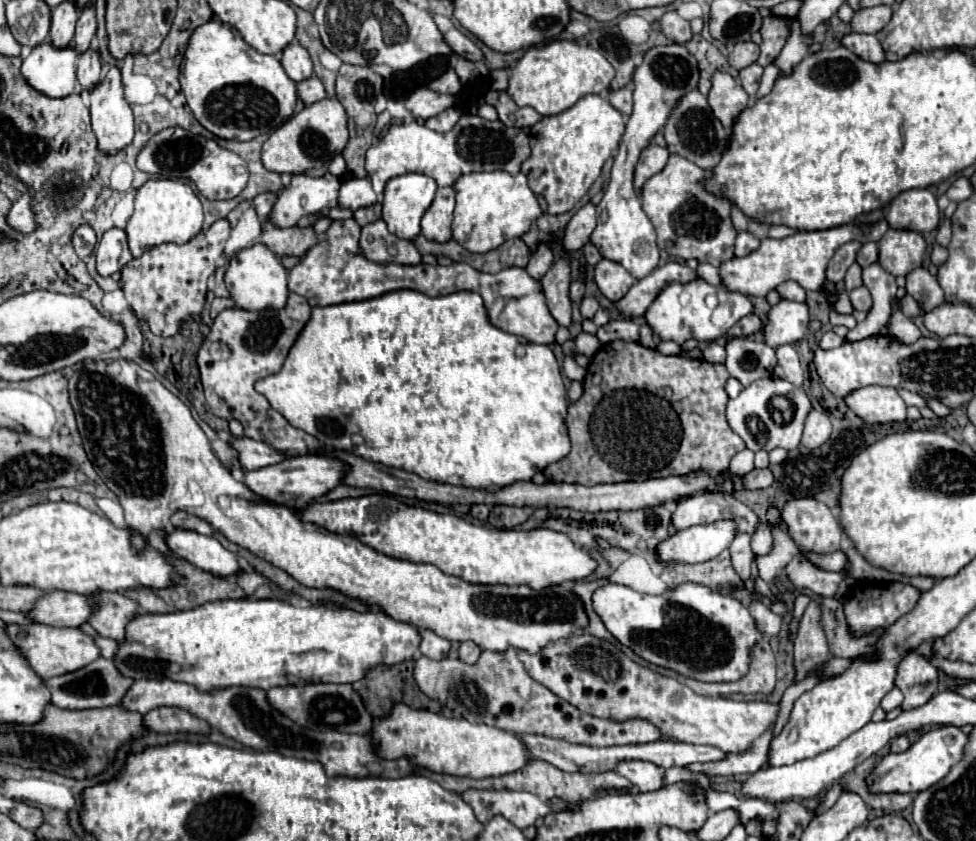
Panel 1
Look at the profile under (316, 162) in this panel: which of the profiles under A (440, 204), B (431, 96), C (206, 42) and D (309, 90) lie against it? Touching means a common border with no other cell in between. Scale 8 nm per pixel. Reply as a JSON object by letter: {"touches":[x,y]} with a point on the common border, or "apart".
{"A":"apart","B":"apart","C":{"touches":[281,125]},"D":{"touches":[316,100]}}

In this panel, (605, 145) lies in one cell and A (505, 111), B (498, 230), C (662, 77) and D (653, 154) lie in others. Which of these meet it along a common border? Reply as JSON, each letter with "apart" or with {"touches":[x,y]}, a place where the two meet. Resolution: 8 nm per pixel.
{"A":{"touches":[535,123]},"B":{"touches":[528,184]},"C":{"touches":[620,142]},"D":"apart"}

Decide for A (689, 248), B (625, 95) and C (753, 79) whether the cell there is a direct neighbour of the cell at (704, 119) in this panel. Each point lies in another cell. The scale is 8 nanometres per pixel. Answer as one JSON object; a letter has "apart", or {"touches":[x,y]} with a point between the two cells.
{"A":{"touches":[691,161]},"B":"apart","C":"apart"}

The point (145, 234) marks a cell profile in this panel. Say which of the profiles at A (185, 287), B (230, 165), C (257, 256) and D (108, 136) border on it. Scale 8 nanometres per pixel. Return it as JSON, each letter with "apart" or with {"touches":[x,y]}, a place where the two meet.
{"A":{"touches":[167,241]},"B":{"touches":[170,177]},"C":"apart","D":"apart"}

